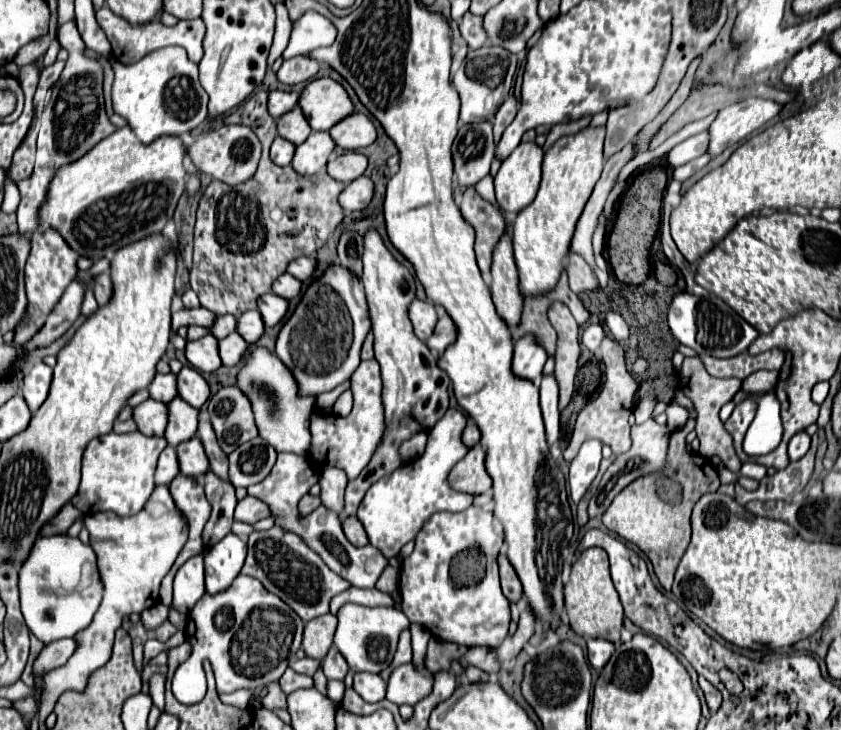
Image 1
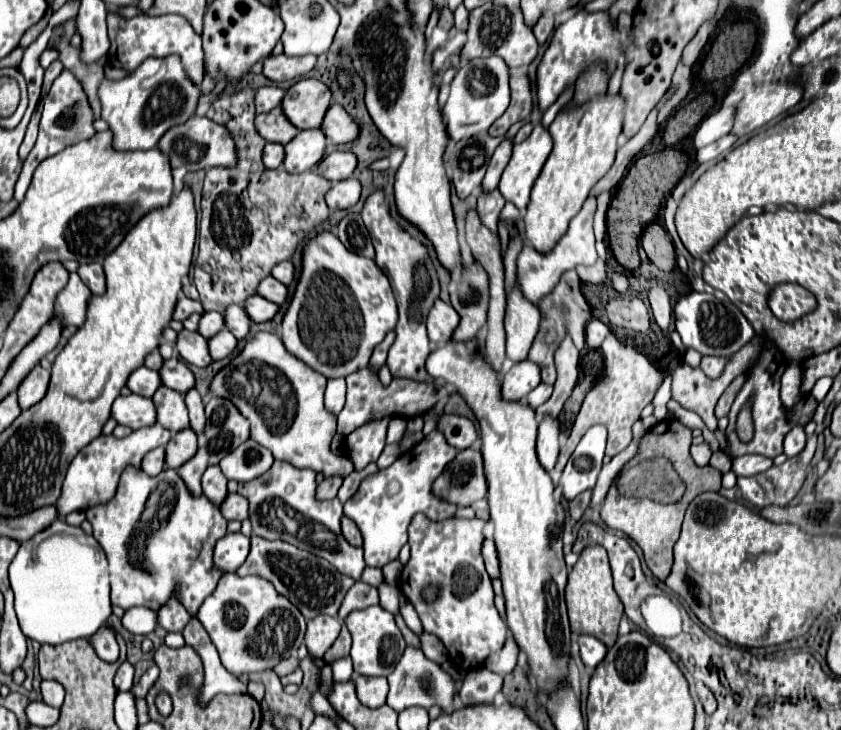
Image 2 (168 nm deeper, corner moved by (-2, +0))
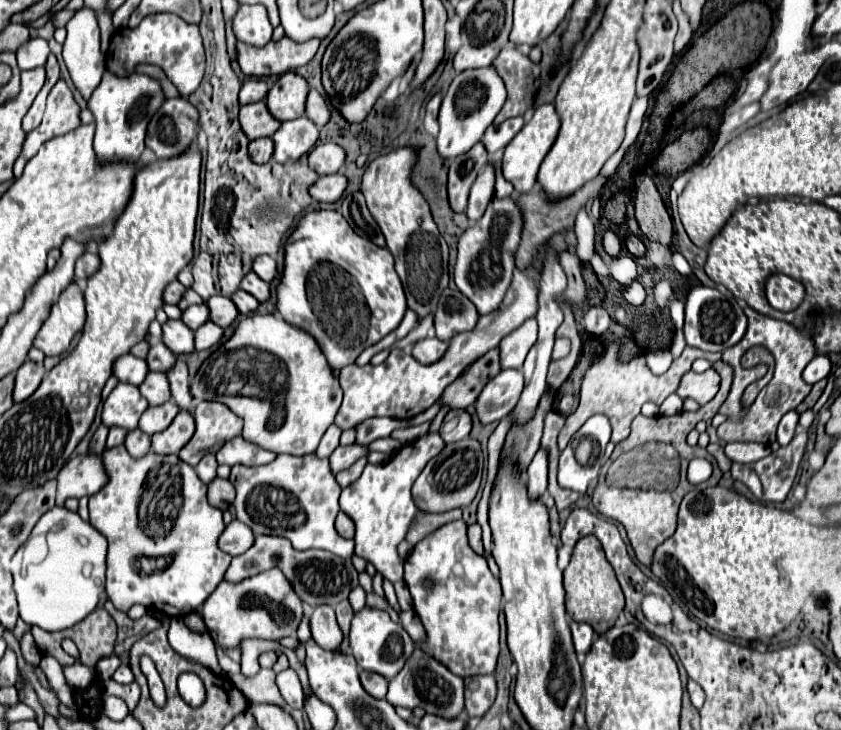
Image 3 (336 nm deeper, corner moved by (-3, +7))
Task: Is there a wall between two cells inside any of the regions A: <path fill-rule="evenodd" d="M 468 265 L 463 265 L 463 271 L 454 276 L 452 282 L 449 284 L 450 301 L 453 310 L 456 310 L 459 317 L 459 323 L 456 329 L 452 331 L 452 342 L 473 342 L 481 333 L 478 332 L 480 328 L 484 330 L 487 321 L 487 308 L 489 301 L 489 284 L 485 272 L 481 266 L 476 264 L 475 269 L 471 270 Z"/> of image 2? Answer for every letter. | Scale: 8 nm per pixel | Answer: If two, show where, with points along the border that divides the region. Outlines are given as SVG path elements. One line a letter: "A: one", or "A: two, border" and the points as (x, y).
A: one

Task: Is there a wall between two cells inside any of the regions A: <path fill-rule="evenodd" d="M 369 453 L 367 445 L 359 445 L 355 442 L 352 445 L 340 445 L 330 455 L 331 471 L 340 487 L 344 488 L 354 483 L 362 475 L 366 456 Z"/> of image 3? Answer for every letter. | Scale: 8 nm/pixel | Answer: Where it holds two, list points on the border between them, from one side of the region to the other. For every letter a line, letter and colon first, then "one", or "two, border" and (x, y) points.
A: two, border (365, 457), (358, 458), (334, 474)

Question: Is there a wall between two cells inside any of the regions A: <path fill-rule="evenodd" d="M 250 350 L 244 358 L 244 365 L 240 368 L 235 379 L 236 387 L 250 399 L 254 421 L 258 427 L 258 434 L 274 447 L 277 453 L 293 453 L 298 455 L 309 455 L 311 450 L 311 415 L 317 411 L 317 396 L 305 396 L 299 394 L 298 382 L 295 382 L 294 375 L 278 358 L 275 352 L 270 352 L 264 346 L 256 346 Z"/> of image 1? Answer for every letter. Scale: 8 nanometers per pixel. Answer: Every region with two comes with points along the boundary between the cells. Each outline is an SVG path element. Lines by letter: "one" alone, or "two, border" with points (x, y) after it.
A: one

